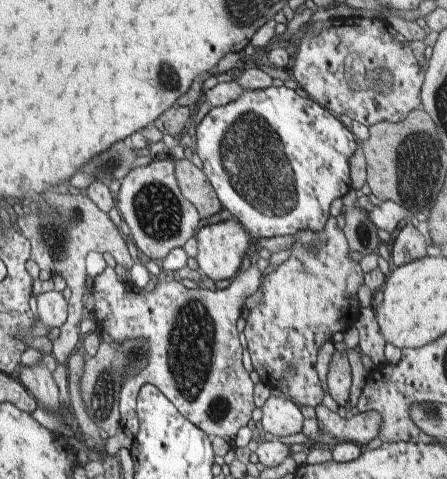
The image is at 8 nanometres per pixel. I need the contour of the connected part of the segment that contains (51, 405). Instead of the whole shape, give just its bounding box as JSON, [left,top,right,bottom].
[17,354,61,412]

